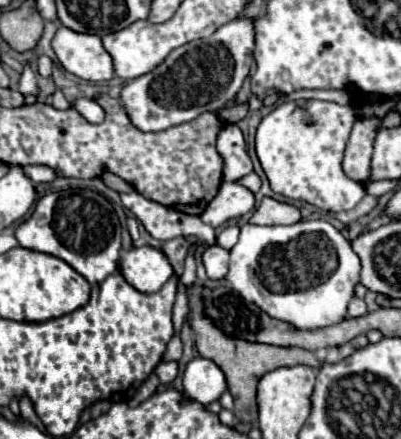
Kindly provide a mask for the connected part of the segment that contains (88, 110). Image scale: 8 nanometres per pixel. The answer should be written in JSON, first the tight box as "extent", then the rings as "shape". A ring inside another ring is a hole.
{"extent":[72,97,104,123],"shape":[[[82,97],[74,99],[72,107],[78,113],[82,113],[90,123],[102,123],[104,121],[104,109],[96,101],[92,101],[92,99],[82,99]]]}

